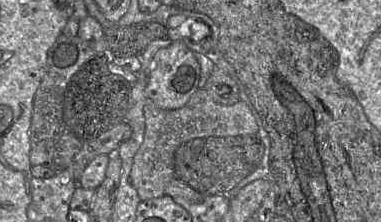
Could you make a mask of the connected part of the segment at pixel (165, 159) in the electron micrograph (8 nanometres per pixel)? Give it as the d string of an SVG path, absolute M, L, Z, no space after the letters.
M197 89L181 108L161 109L147 99L144 105L145 132L130 171L130 181L141 202L165 196L165 188L175 178L174 154L183 143L204 137L257 136L258 124L249 106L238 101L233 105L216 103L206 89Z

